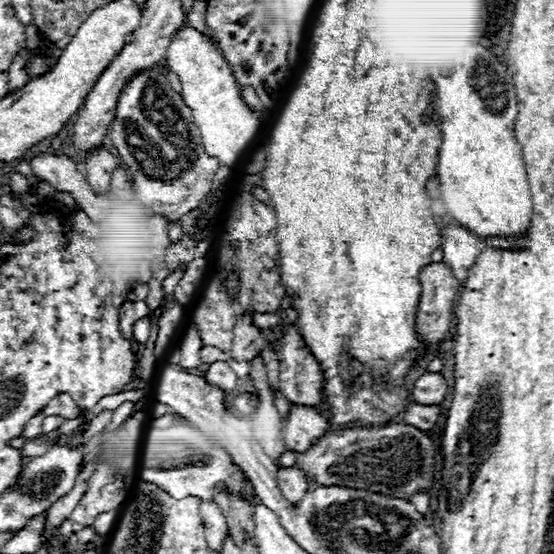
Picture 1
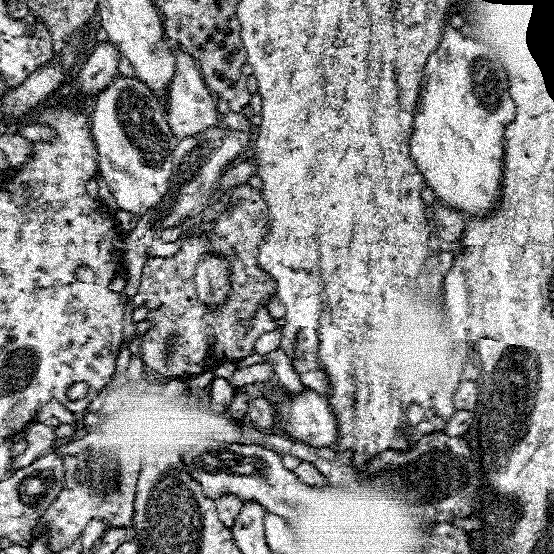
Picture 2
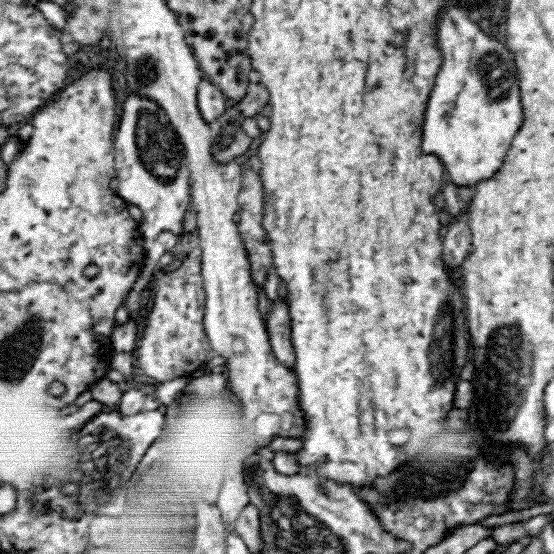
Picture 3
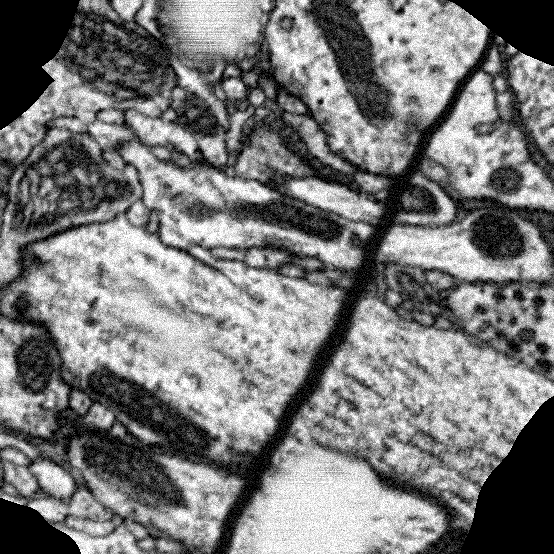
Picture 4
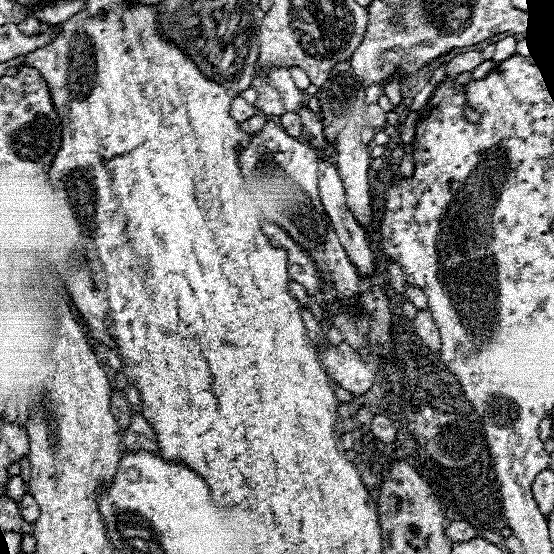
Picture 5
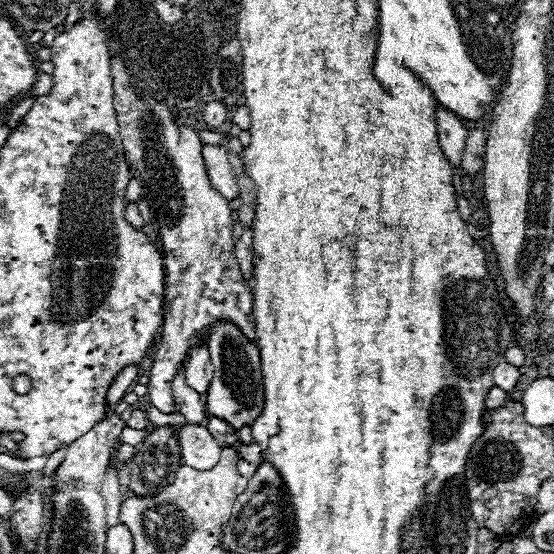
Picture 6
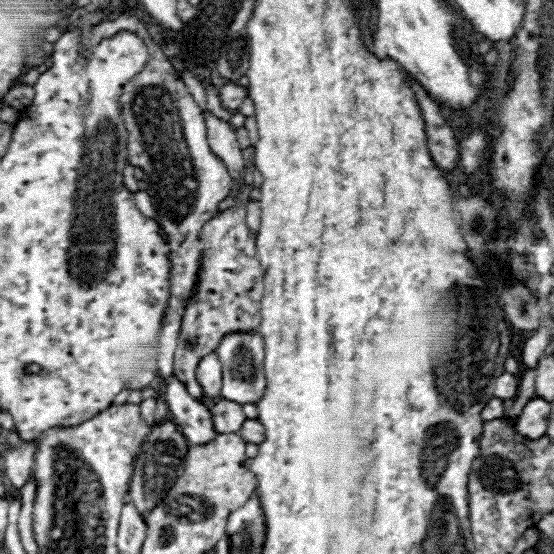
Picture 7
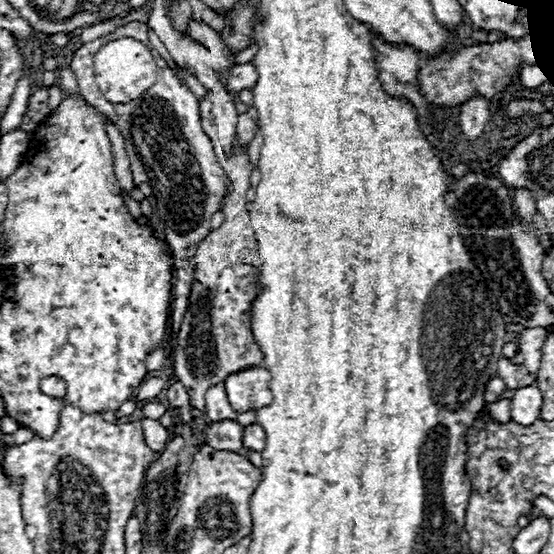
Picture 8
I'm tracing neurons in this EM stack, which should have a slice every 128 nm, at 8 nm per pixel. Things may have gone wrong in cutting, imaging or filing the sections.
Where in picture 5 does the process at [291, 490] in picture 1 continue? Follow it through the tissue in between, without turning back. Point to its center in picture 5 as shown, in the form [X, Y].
[240, 110]

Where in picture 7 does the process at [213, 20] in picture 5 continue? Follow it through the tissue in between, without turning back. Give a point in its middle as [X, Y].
[243, 545]

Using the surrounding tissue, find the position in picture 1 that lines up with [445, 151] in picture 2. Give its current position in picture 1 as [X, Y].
[445, 148]

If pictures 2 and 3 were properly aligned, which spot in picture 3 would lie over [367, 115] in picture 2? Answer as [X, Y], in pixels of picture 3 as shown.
[381, 117]

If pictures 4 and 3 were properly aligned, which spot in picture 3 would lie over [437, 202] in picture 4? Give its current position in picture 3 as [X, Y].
[144, 135]

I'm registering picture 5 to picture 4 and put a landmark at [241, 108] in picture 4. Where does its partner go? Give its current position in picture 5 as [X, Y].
[371, 135]

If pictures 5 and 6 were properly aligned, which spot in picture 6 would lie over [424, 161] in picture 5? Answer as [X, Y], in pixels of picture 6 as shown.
[99, 364]

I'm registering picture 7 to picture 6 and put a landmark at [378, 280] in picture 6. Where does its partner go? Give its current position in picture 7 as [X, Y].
[372, 294]

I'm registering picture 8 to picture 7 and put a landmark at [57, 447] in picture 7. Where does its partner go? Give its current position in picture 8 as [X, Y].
[61, 462]

